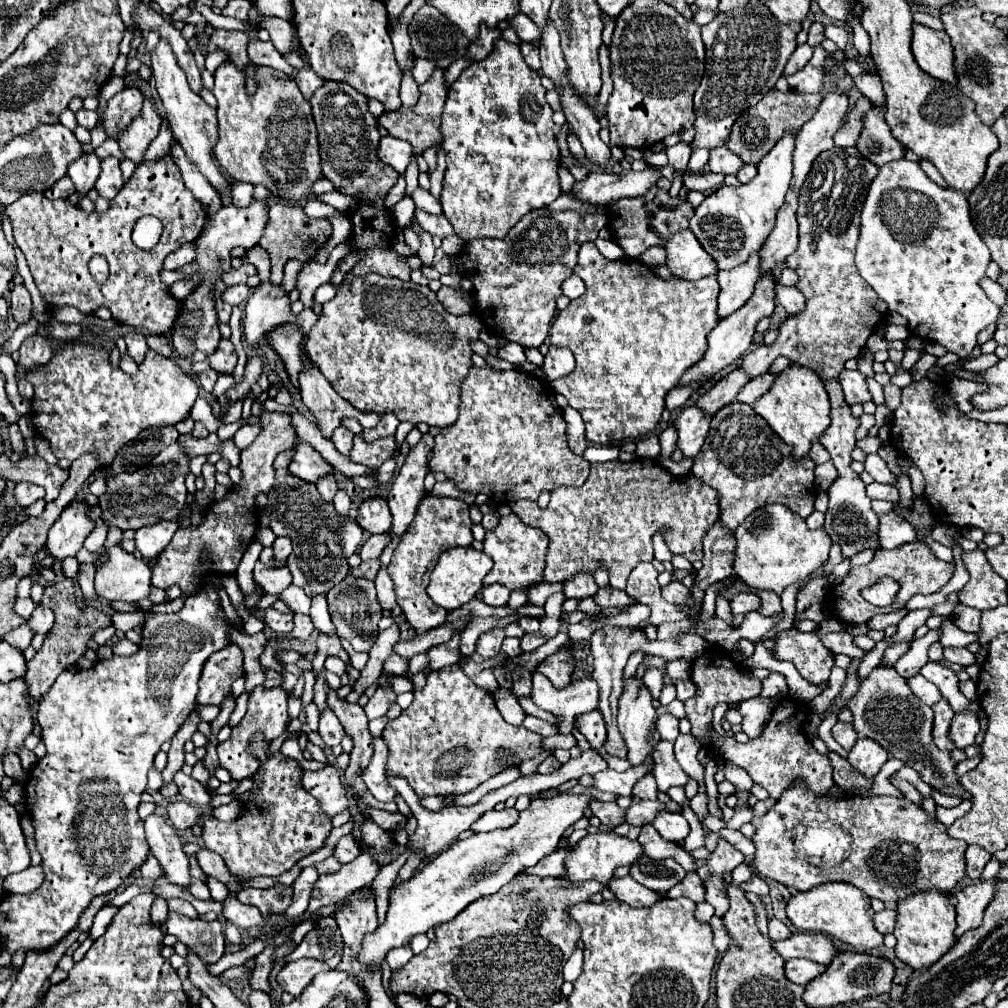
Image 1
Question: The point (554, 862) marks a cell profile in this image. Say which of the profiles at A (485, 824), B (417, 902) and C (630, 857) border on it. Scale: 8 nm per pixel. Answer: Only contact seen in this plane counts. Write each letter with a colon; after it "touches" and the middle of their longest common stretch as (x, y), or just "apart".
A: apart
B: touches (541, 860)
C: touches (565, 860)

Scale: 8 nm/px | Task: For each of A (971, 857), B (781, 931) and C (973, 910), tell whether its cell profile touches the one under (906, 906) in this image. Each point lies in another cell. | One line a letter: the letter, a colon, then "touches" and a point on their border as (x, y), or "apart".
A: apart
B: apart
C: touches (955, 918)

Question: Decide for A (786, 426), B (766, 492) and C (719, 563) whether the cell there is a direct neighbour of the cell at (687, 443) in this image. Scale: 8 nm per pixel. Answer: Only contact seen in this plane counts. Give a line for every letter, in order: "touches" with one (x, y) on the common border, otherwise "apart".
A: apart
B: touches (704, 439)
C: apart

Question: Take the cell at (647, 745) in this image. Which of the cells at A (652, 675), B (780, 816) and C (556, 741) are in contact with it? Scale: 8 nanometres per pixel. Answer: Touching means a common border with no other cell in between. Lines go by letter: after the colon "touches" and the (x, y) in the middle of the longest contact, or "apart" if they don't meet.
A: touches (649, 690)
B: apart
C: apart

